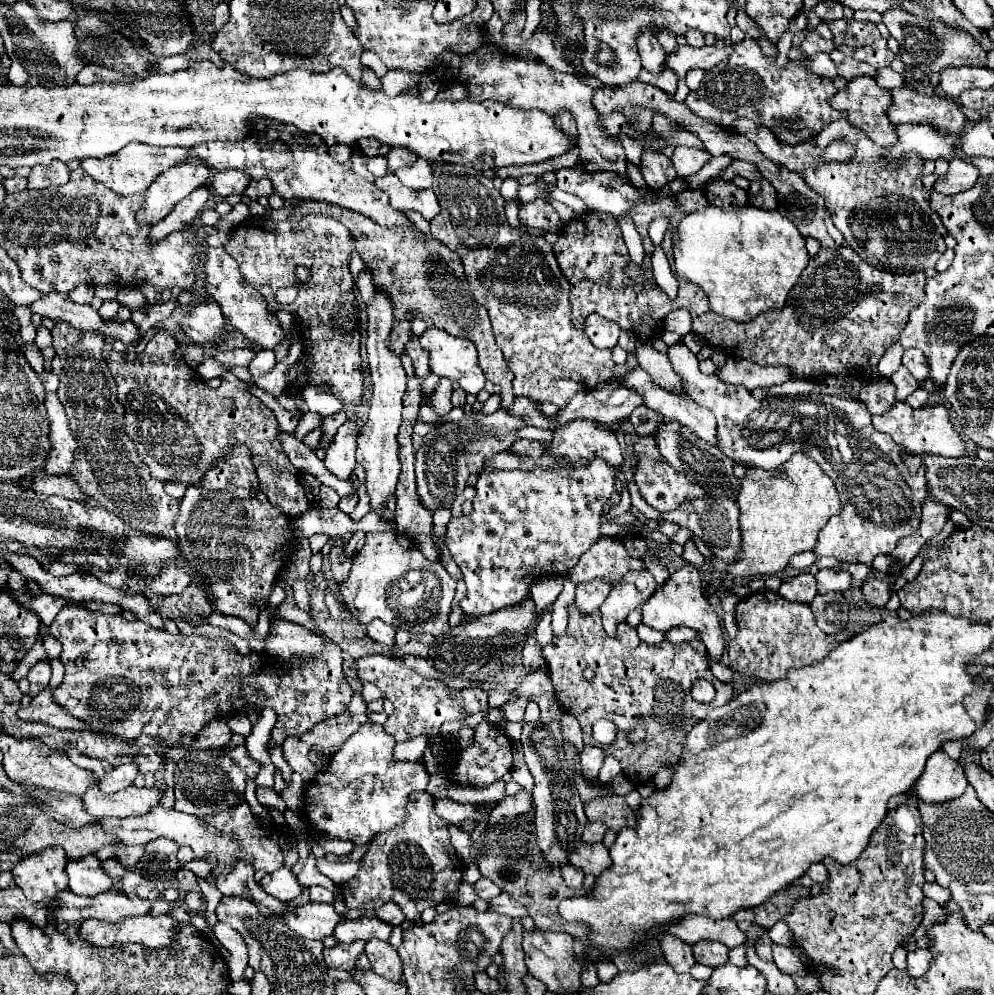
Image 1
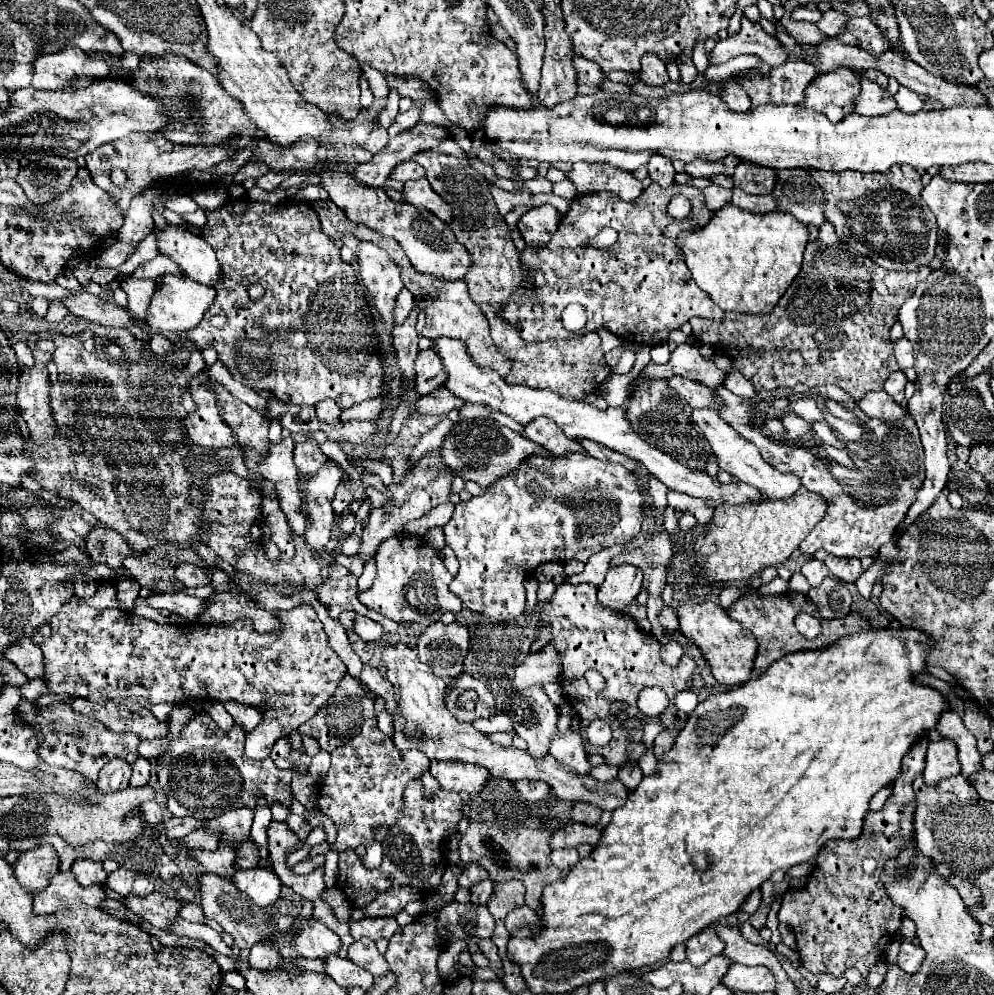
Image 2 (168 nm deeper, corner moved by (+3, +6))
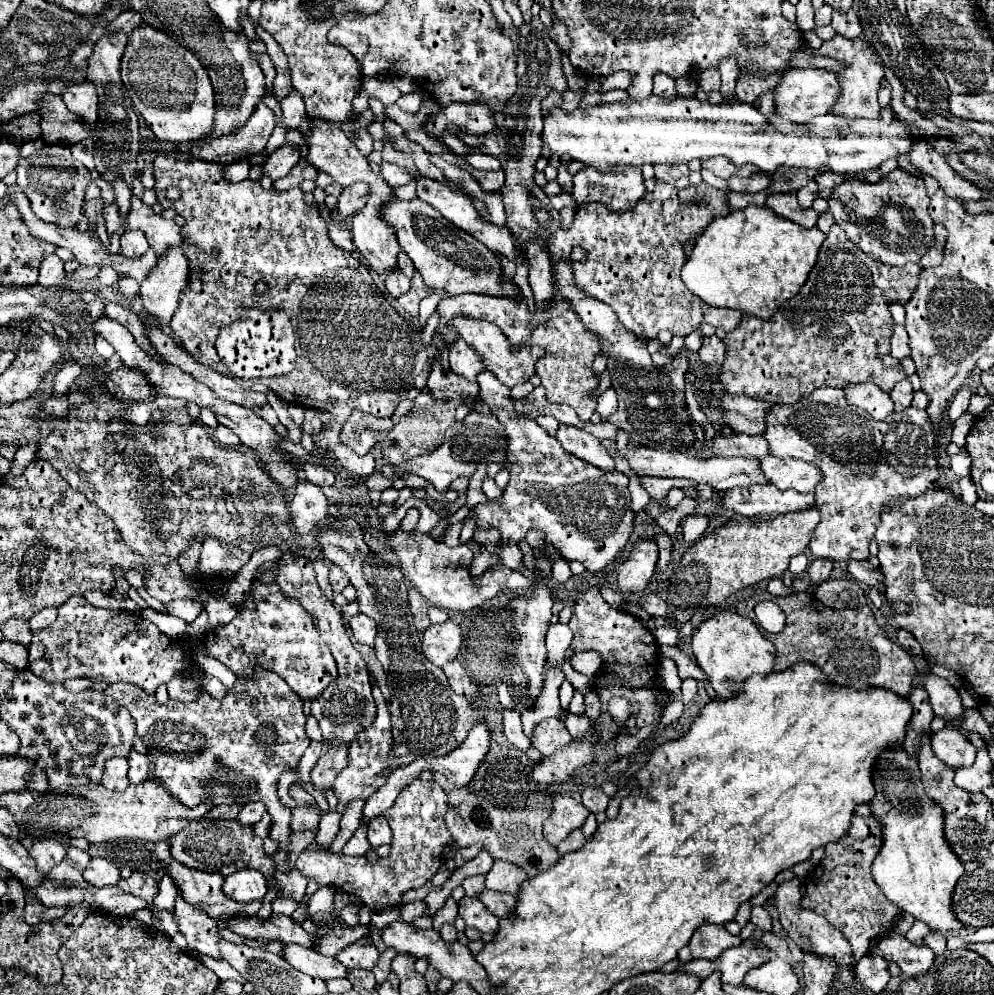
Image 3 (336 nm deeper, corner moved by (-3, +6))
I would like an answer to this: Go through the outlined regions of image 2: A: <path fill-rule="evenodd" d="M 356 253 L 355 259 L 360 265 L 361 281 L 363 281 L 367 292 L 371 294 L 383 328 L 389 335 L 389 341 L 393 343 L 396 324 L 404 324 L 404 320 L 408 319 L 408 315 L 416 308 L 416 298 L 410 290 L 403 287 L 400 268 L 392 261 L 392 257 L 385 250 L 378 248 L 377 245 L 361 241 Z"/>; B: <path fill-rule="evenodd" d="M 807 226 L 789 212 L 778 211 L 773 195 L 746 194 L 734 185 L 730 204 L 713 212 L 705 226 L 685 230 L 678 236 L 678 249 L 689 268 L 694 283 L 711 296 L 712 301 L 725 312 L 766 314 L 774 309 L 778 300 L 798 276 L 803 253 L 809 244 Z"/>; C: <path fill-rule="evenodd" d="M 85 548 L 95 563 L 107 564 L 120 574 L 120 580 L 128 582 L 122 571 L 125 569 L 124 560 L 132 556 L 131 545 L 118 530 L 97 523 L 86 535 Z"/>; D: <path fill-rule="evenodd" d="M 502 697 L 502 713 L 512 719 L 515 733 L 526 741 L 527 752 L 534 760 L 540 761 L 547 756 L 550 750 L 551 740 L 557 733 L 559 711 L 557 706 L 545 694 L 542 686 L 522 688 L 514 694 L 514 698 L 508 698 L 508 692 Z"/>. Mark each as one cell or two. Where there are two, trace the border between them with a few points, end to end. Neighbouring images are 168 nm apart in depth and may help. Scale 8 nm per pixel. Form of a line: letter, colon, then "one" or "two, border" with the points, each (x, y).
A: two, border (403, 287), (395, 297), (393, 319), (397, 323)
B: two, border (729, 204), (754, 213), (763, 213), (776, 209)
C: one
D: one

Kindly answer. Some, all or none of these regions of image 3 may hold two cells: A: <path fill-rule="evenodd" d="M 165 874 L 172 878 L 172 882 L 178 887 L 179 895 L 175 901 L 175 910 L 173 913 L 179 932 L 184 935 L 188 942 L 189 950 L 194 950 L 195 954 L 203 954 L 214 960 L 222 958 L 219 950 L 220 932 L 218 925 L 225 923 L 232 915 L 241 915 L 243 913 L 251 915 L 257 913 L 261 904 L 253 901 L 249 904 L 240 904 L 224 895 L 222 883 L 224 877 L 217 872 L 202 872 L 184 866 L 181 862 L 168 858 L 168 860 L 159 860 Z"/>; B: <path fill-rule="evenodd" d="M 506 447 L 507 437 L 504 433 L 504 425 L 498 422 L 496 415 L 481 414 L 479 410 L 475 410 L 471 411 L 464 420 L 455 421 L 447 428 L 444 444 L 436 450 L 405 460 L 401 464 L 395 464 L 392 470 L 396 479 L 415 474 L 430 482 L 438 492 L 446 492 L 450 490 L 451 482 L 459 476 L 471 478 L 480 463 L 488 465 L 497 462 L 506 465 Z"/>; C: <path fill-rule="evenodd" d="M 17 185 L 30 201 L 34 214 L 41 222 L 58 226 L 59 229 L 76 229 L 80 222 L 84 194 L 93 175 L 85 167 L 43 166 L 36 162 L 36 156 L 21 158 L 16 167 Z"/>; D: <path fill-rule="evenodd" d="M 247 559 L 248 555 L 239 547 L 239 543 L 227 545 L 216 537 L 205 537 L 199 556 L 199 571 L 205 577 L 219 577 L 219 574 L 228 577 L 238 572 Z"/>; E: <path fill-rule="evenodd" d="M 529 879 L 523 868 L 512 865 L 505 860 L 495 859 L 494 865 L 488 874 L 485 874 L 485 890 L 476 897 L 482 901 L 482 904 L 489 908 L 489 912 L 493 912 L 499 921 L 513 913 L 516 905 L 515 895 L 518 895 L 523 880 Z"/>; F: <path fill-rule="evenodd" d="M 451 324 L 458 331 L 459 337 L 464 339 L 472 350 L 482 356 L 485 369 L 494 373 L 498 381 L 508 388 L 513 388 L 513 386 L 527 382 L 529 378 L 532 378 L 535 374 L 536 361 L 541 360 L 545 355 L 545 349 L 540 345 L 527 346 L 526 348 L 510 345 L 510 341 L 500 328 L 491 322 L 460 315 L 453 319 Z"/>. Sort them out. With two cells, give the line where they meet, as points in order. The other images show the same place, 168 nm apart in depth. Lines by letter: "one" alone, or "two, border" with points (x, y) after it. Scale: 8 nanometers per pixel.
A: two, border (179, 895), (191, 905), (196, 905), (205, 911), (219, 923)
B: one
C: one
D: one
E: two, border (485, 889), (508, 892), (514, 895)
F: one

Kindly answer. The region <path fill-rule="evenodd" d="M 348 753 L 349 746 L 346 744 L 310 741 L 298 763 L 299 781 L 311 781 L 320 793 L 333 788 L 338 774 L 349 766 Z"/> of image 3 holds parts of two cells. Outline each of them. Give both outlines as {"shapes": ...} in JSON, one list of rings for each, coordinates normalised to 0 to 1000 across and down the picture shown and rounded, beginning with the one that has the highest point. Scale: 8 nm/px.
{"shapes":[[[[323,745],[323,757],[318,769],[312,775],[312,785],[318,794],[326,797],[335,792],[336,785],[345,772],[351,770],[351,750],[348,748],[332,748]]],[[[312,745],[299,771],[301,785],[312,785],[312,775],[318,769],[323,757],[323,746]]]]}

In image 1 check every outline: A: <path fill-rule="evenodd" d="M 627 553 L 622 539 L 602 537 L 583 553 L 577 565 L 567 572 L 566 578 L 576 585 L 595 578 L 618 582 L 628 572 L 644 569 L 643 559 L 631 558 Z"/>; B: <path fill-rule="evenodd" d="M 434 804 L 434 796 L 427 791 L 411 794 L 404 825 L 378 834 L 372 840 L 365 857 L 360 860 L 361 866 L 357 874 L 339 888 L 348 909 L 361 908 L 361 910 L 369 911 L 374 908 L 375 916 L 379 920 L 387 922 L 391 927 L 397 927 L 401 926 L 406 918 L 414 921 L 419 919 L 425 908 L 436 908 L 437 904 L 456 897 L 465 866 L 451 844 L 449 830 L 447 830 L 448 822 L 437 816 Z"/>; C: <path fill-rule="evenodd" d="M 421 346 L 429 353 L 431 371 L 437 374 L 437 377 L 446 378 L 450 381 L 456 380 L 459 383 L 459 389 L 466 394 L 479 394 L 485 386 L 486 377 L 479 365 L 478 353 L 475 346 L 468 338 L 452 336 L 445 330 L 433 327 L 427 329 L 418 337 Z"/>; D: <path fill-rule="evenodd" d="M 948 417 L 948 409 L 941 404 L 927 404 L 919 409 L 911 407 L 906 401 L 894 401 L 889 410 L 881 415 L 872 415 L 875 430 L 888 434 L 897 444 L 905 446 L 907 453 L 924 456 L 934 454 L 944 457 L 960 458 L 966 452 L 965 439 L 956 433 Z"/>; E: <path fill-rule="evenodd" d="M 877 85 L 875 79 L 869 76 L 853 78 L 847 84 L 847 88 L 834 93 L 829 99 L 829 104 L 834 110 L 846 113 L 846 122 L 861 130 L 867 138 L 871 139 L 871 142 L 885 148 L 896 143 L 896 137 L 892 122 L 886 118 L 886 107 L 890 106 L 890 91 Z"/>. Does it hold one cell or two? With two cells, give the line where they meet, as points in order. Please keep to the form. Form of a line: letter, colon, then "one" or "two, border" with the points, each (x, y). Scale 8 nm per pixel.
A: one
B: two, border (375, 909), (386, 901), (393, 901), (406, 917)
C: one
D: one
E: one

